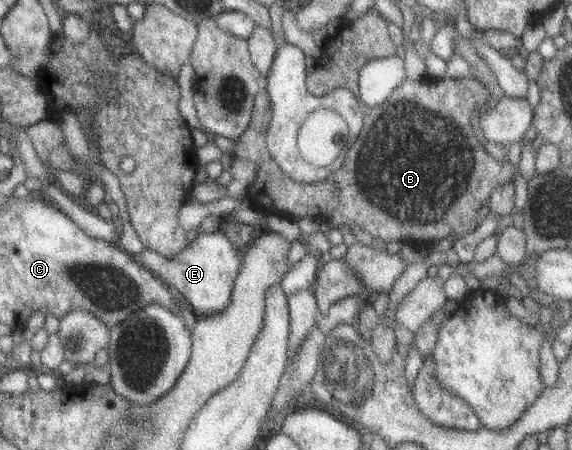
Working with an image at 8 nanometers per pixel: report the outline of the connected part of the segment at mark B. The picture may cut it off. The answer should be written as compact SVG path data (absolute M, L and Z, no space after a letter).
M427 75L417 79L404 78L401 84L386 97L386 100L382 102L381 105L375 107L363 107L365 118L362 123L361 132L358 133L356 140L348 147L342 164L337 169L330 171L325 179L316 183L307 184L294 182L294 180L290 180L288 177L284 176L284 173L278 168L278 165L271 159L271 155L267 153L267 150L265 149L266 125L262 122L262 120L264 120L262 116L264 116L266 110L266 100L264 94L261 94L256 96L253 100L250 122L245 128L245 132L234 140L233 146L230 150L232 151L234 158L237 157L242 160L249 160L255 164L256 174L254 174L254 179L252 179L248 188L247 196L257 206L268 206L271 209L288 213L292 215L293 219L312 217L317 221L332 221L334 226L337 226L337 229L339 230L342 228L348 229L347 226L349 225L353 227L358 226L360 231L366 233L366 235L372 240L383 240L386 243L400 241L415 245L427 245L430 242L444 239L446 237L449 238L472 233L475 230L477 211L480 209L480 206L487 201L489 195L494 191L494 188L498 188L498 186L502 186L502 184L506 184L506 182L510 182L514 179L516 168L512 167L507 159L498 162L491 155L488 155L482 147L481 138L474 131L474 108L480 105L490 105L490 103L491 96L485 89L485 86L474 79L451 79L445 77L435 80Z

